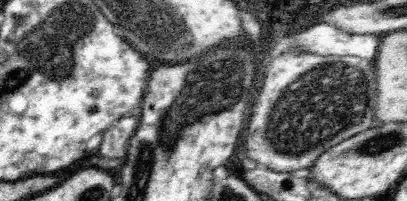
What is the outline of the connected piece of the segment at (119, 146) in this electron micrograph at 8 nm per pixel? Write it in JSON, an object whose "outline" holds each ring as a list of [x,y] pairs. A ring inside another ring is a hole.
{"outline":[[[138,116],[120,118],[112,130],[106,130],[104,138],[96,150],[100,155],[109,158],[123,158],[129,146],[129,138],[134,135],[138,127]]]}

